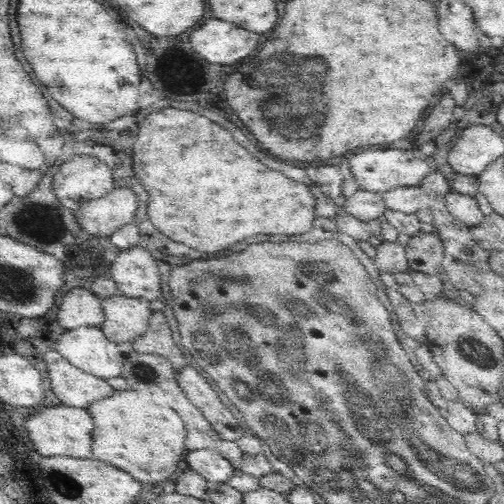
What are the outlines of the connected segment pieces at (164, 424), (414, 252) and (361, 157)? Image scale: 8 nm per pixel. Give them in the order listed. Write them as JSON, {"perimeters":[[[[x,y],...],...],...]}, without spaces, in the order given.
{"perimeters":[[[[113,392],[110,398],[94,402],[86,408],[94,420],[91,457],[104,460],[140,480],[143,486],[168,480],[178,466],[184,452],[186,430],[182,418],[166,406],[150,402],[148,394]]],[[[437,232],[412,235],[405,249],[410,272],[419,271],[428,275],[445,272],[444,247]]],[[[363,148],[347,156],[348,169],[358,183],[358,189],[373,193],[384,193],[397,186],[420,185],[430,174],[430,166],[420,158],[418,149]]]]}

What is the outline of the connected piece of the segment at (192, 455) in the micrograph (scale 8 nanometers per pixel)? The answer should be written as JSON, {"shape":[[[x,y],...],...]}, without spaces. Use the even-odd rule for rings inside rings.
{"shape":[[[214,450],[188,452],[189,469],[198,472],[207,481],[227,483],[235,474],[232,464]]]}

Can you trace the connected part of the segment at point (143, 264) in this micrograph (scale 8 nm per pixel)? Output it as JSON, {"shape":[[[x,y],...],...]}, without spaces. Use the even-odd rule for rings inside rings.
{"shape":[[[143,246],[120,251],[106,276],[114,279],[118,294],[149,303],[161,298],[158,265],[152,253]]]}

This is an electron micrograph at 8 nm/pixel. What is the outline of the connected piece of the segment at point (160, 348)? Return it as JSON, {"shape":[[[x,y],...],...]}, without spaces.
{"shape":[[[162,310],[152,312],[146,332],[143,332],[142,336],[136,337],[132,344],[134,344],[133,350],[136,350],[136,352],[162,354],[176,370],[186,366],[184,356],[182,356],[185,351],[180,352],[180,349],[184,348],[178,347],[174,342],[170,323]]]}

